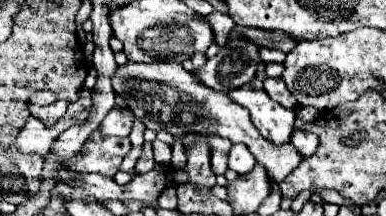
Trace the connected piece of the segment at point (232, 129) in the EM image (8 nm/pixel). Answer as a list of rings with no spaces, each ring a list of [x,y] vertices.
[[[127,62],[123,66],[119,66],[113,74],[113,90],[117,96],[123,98],[125,106],[135,114],[135,118],[139,118],[149,130],[153,132],[159,132],[159,130],[165,130],[173,136],[183,136],[183,134],[189,134],[189,132],[203,132],[207,130],[209,134],[215,134],[215,136],[221,136],[221,138],[229,138],[231,142],[243,142],[249,152],[255,156],[255,160],[267,168],[269,176],[279,182],[283,180],[289,172],[291,172],[291,144],[271,144],[269,140],[263,140],[263,136],[259,136],[257,128],[251,124],[251,118],[249,118],[249,112],[239,106],[237,102],[233,102],[225,92],[215,92],[207,86],[203,86],[193,74],[185,72],[181,64],[175,64],[175,62],[149,62],[149,64],[141,64],[141,62]]]

